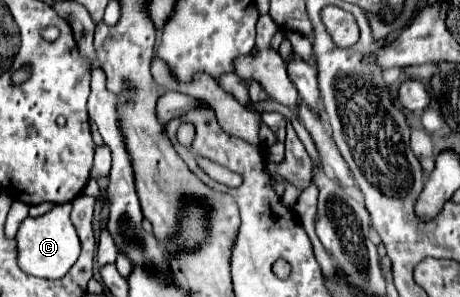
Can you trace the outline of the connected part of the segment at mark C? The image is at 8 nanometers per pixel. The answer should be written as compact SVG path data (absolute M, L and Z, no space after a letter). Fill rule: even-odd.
M54 205L52 211L40 215L40 217L26 217L20 223L20 229L16 233L16 245L18 245L18 265L34 275L44 279L62 279L70 267L76 263L80 255L80 239L74 231L72 219L70 219L72 205Z

